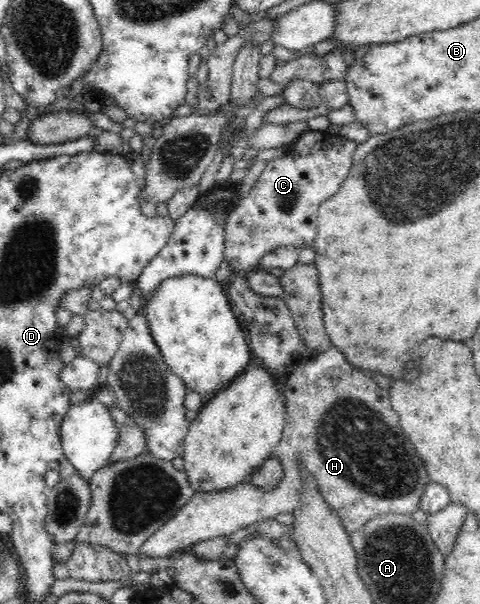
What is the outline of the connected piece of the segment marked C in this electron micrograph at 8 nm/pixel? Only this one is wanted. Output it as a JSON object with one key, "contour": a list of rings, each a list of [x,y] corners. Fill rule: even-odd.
{"contour":[[[311,130],[292,142],[286,155],[267,163],[256,183],[251,187],[248,196],[241,199],[227,217],[223,254],[224,261],[235,273],[243,274],[247,270],[256,268],[260,259],[276,248],[312,247],[318,234],[319,207],[324,200],[336,195],[340,185],[348,177],[358,144],[339,134]]]}

